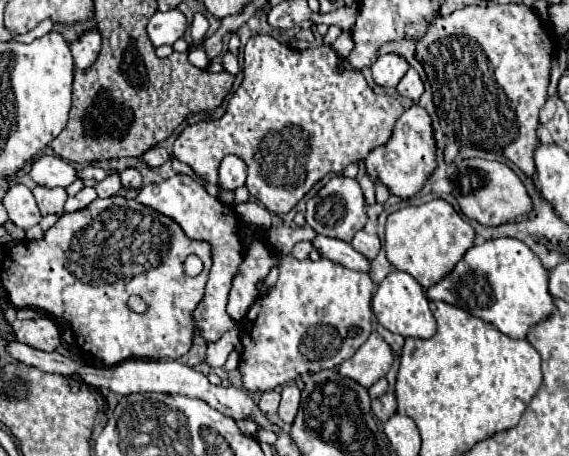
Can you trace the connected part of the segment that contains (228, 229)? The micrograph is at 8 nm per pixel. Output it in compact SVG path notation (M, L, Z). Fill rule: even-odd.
M174 175L174 177L166 179L166 181L160 181L160 183L142 185L138 189L136 201L140 201L142 205L148 205L148 207L168 215L170 219L176 219L176 223L180 223L180 227L184 229L184 233L190 239L202 239L202 241L212 243L214 265L210 269L210 279L208 279L208 285L206 285L204 299L200 301L200 305L194 311L194 321L196 321L196 327L202 331L206 343L218 341L220 335L234 329L238 324L226 313L232 279L234 279L234 275L236 275L236 271L238 271L240 263L242 263L236 213L232 211L232 207L224 205L220 199L208 195L206 189L202 185L198 185L188 175Z

